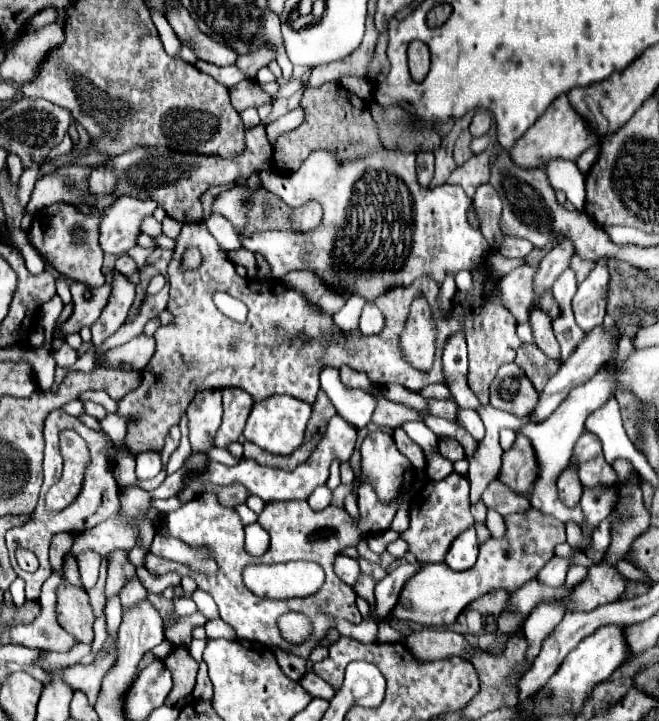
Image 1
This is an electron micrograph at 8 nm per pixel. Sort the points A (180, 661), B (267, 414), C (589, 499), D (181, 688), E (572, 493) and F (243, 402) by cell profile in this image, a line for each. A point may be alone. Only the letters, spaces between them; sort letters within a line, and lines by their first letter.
A D
B
C
E
F

